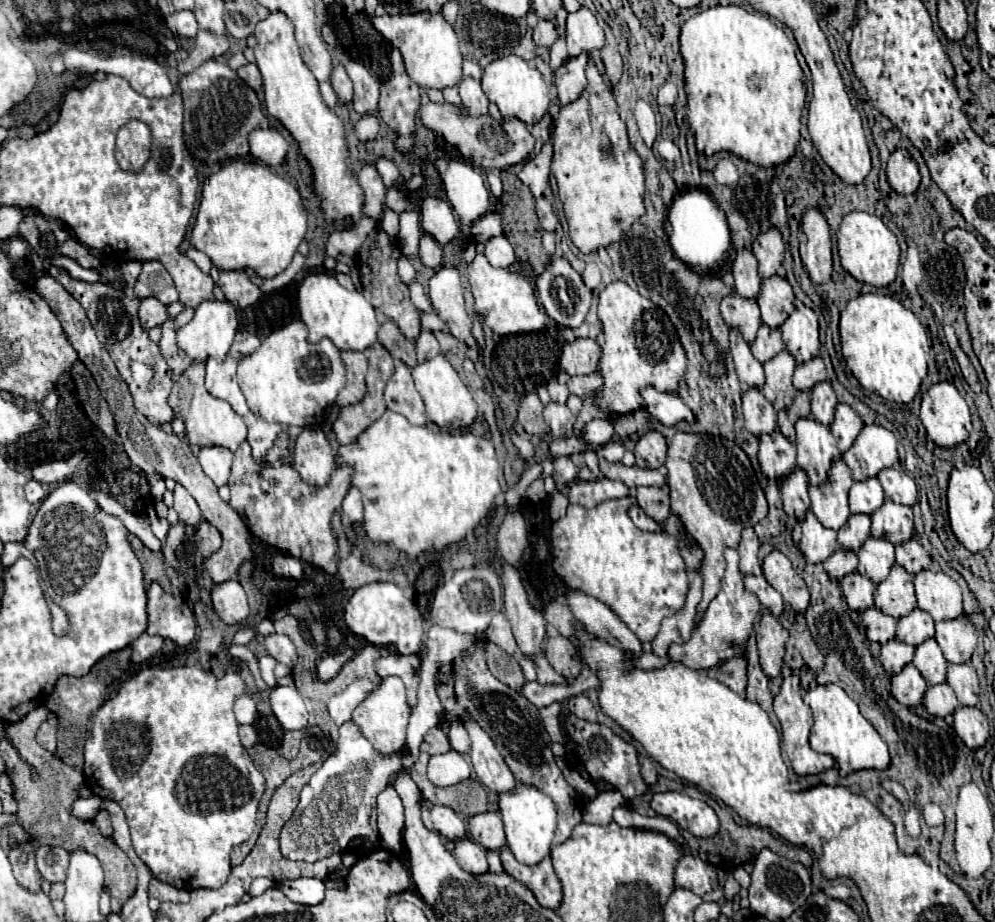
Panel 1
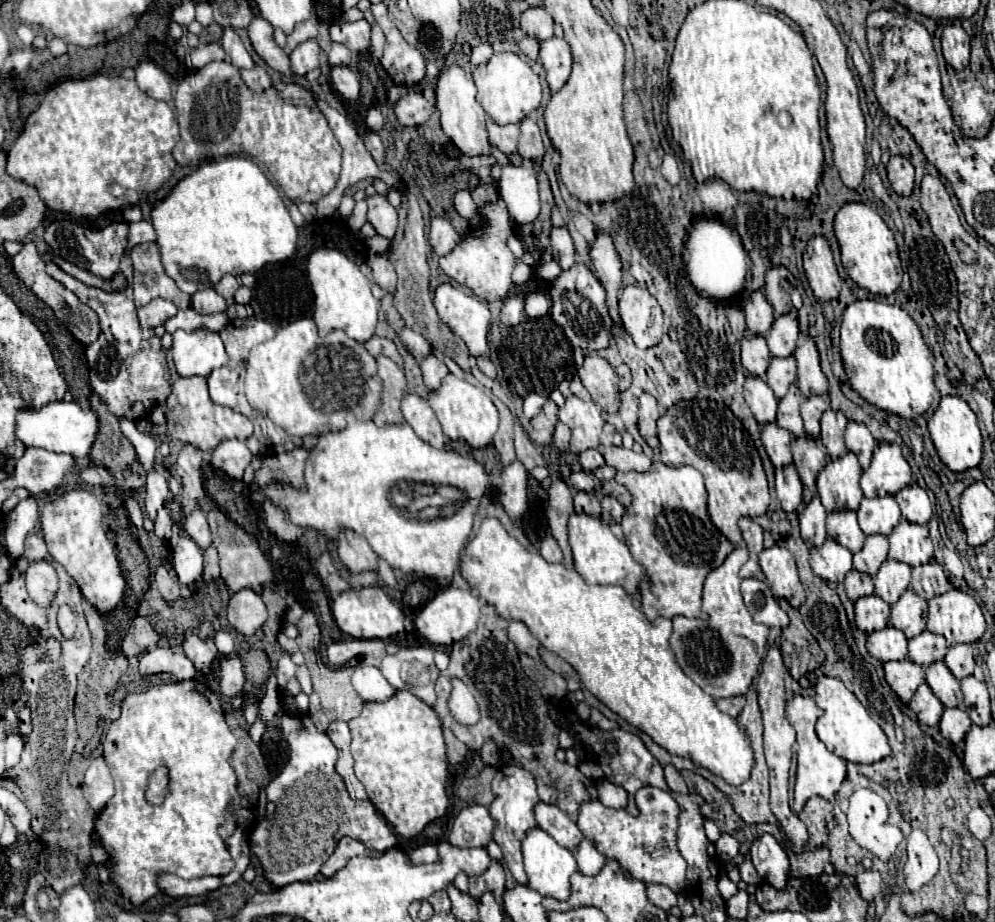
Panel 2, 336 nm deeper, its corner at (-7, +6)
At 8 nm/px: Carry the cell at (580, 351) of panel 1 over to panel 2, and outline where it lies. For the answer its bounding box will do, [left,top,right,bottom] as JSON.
[578,356,618,412]

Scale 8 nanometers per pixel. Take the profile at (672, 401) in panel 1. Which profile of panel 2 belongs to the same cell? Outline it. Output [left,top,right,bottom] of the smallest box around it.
[590,232,622,330]

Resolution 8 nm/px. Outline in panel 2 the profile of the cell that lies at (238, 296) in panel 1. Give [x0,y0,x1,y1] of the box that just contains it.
[214,274,240,300]

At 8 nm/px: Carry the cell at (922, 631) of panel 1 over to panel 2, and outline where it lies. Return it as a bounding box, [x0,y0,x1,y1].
[908,630,948,668]

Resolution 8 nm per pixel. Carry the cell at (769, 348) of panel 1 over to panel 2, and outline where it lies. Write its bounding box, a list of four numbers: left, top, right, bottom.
[766,356,796,398]

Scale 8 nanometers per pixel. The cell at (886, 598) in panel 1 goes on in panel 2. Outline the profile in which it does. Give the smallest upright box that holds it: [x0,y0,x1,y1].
[890,588,926,638]

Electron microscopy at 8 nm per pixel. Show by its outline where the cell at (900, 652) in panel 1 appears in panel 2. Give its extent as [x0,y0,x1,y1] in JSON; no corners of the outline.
[884,658,924,702]

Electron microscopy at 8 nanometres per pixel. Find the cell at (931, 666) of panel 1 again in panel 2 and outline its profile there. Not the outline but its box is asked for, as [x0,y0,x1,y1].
[926,660,962,708]

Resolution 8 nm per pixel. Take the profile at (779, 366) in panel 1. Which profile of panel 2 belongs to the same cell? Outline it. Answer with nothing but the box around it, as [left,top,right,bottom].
[776,384,804,436]

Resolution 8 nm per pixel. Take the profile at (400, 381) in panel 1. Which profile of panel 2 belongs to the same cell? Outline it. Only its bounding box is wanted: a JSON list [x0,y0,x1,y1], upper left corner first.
[400,392,444,448]

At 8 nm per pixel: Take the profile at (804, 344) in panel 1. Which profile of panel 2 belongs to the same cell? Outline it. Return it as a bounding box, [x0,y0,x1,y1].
[794,334,828,396]

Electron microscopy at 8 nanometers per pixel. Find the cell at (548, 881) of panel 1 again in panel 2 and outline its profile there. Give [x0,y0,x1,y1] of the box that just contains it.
[490,766,538,884]

